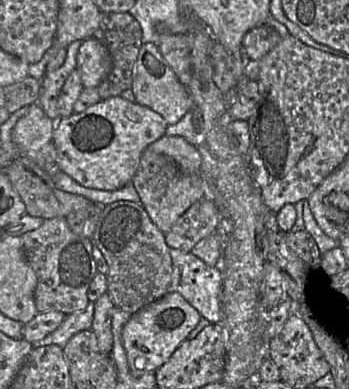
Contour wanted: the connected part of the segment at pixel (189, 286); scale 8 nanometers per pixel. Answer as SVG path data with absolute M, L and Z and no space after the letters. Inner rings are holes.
M178 249L169 250L172 261L171 282L167 293L179 293L191 306L211 324L223 321L222 311L222 274L218 267L211 267L191 252Z

